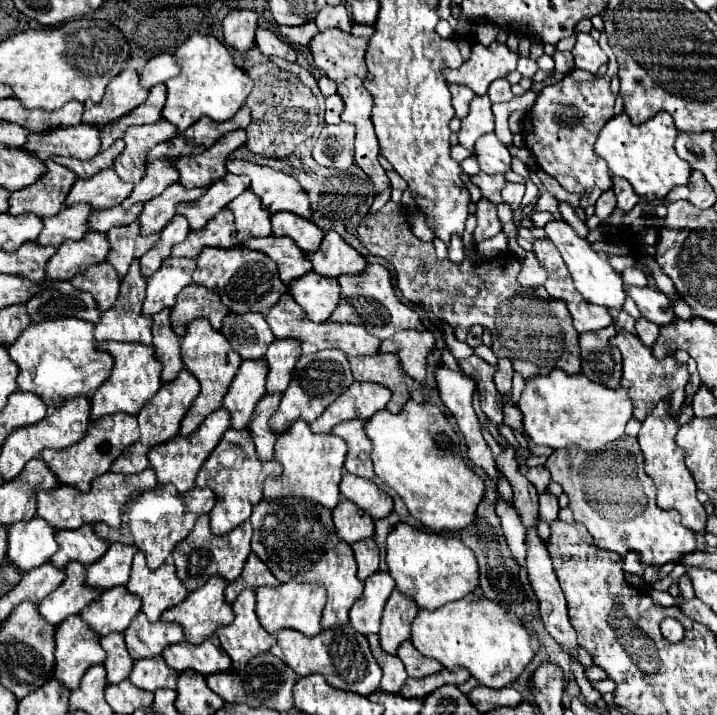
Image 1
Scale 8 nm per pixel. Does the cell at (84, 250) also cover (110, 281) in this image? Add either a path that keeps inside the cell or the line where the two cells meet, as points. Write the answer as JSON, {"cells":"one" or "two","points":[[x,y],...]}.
{"cells":"two","points":[[70,281],[72,281],[74,276],[85,273],[94,264],[106,261]]}

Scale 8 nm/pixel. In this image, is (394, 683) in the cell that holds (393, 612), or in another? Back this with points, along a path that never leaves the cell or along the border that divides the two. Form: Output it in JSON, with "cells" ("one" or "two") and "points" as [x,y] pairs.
{"cells":"two","points":[[379,633],[379,643],[380,646],[384,649],[384,652],[387,652],[392,656],[397,655]]}

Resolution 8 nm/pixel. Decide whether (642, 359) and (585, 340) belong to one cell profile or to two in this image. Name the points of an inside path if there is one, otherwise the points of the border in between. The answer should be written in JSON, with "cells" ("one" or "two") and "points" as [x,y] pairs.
{"cells":"two","points":[[617,328],[617,334],[611,339],[611,345],[620,350],[623,362],[623,374],[619,387]]}

